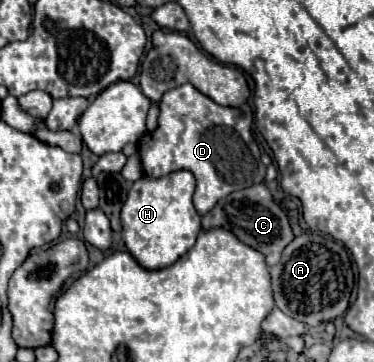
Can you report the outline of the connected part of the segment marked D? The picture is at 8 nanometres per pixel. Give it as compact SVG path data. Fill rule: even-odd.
M183 84L163 94L159 110L159 126L139 138L143 174L149 178L161 178L175 170L189 170L197 180L193 204L199 216L205 216L231 192L265 180L265 166L259 160L259 148L251 134L253 112L249 104L239 108L219 106L195 86Z

